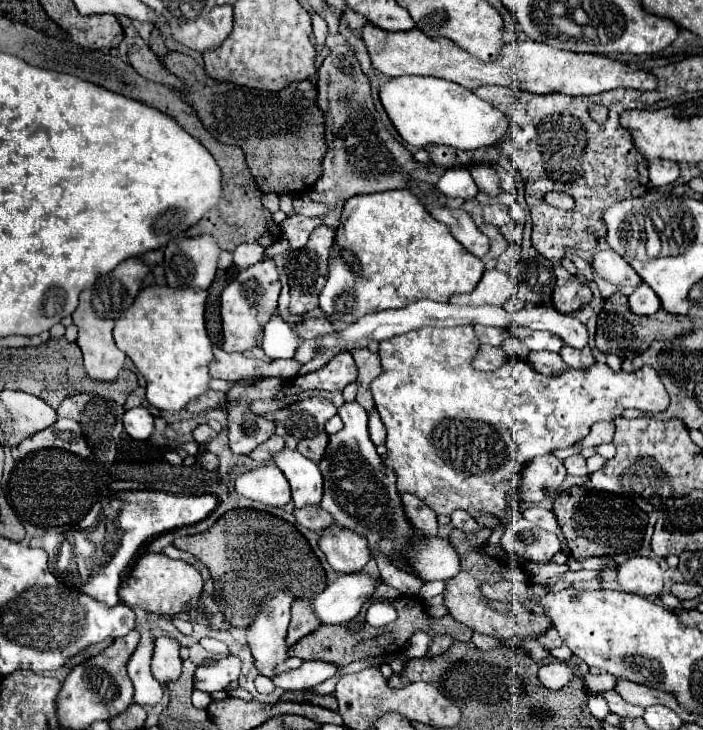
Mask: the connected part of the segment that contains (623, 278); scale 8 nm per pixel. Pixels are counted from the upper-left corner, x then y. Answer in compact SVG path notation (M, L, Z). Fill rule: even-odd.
M612 249L594 253L590 265L592 265L596 275L600 275L606 281L610 281L612 285L618 285L618 287L622 287L622 285L638 287L642 283L638 273L634 273L634 269L630 269L626 265L626 261L618 253L614 253Z

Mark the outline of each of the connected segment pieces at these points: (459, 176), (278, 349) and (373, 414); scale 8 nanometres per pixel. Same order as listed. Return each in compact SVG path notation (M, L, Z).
M452 167L448 169L436 187L446 195L446 197L462 197L462 199L474 199L478 193L478 187L466 167Z
M276 309L264 327L262 351L266 353L266 357L268 359L292 359L300 343L302 341L294 335L290 325L280 317L280 311Z
M372 407L368 411L368 433L370 433L370 437L376 445L382 445L386 441L386 427L380 421L380 415L378 415L376 407Z

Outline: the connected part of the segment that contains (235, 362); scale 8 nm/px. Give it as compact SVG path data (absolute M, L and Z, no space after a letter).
M214 347L214 361L210 363L210 375L226 381L250 379L250 377L268 377L268 363L262 359L250 359L242 353L226 353L220 347Z

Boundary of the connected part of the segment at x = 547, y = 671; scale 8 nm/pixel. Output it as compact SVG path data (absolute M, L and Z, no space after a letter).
M554 661L554 663L546 663L540 667L538 677L542 681L544 687L548 689L562 689L566 683L570 683L574 677L580 677L568 663L564 661Z

